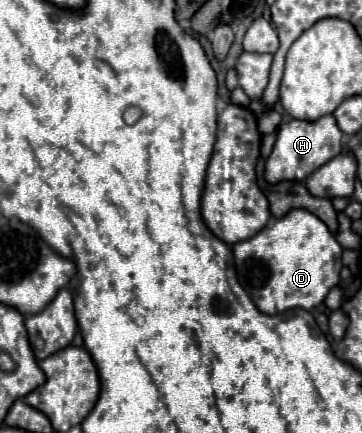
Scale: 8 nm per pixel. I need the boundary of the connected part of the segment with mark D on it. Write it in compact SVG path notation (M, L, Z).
M291 210L253 238L233 244L239 284L265 314L279 314L291 308L317 308L339 282L341 252L343 248L329 228L309 210Z

